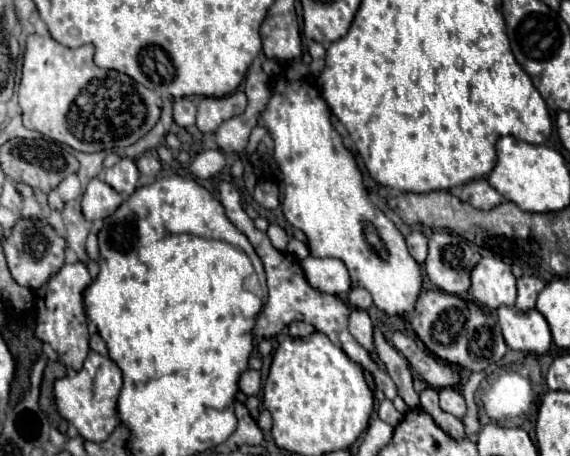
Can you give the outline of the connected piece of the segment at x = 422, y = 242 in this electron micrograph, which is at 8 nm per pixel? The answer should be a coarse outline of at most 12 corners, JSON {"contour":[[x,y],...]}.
{"contour":[[412,231],[406,237],[410,255],[422,263],[426,259],[426,235]]}

